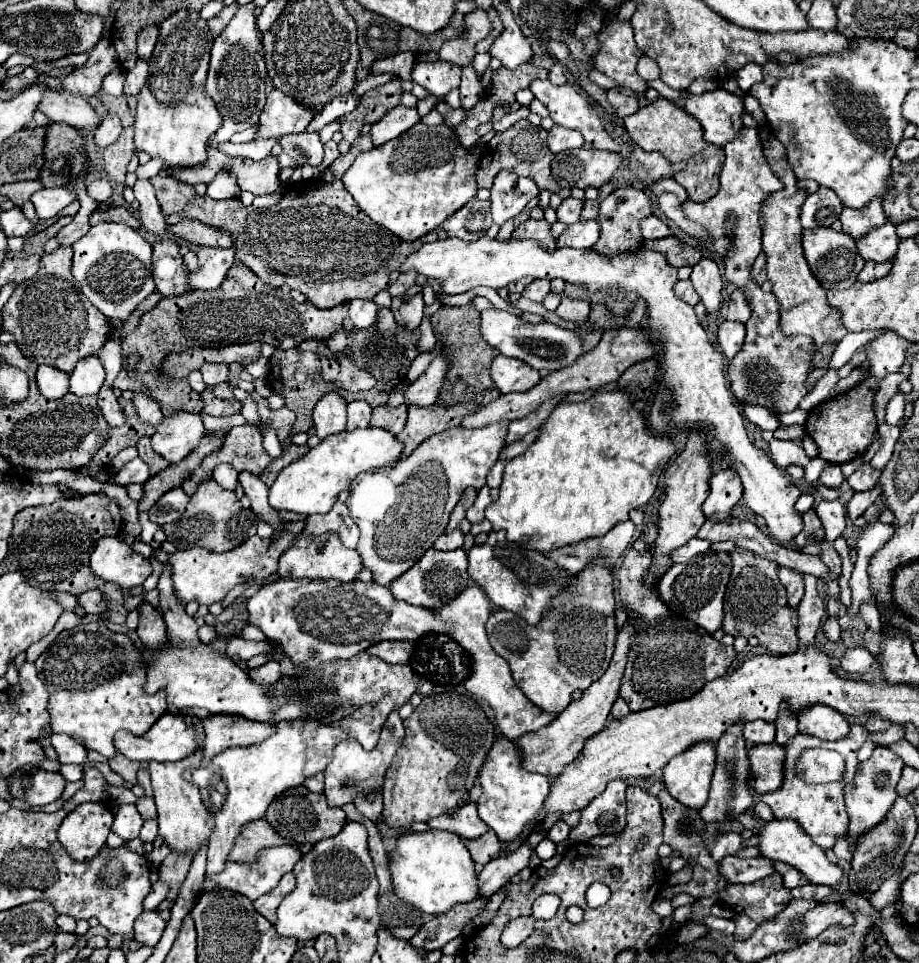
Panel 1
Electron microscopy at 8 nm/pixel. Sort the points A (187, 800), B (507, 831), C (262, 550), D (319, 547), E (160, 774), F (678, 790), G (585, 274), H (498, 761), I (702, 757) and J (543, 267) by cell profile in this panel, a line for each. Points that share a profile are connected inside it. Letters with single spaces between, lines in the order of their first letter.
A E
B H
C
D
F I
G J

